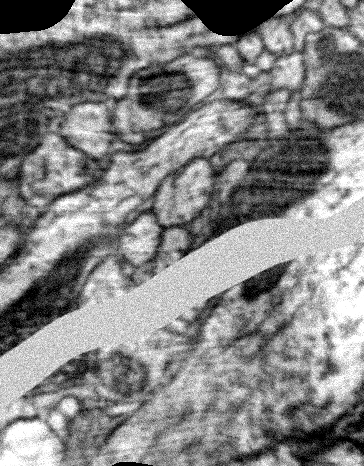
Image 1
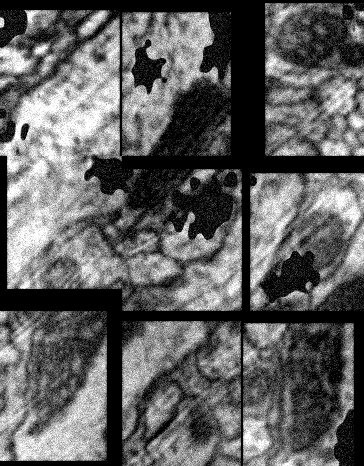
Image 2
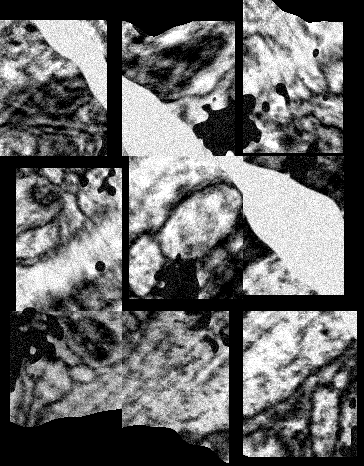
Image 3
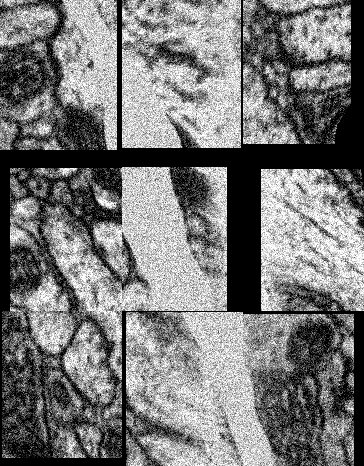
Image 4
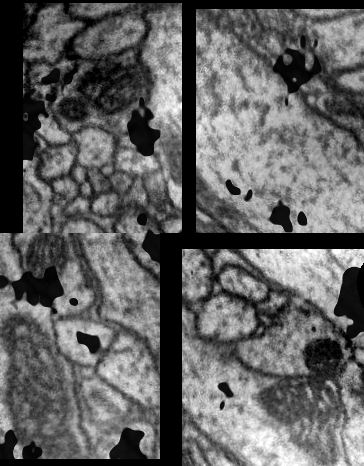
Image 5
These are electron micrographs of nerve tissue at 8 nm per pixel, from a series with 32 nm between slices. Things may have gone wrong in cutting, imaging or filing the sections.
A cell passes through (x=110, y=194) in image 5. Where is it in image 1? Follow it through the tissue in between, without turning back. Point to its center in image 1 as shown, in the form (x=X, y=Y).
(x=237, y=84)

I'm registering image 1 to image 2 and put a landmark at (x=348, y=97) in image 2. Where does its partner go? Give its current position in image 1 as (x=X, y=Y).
(x=289, y=64)

